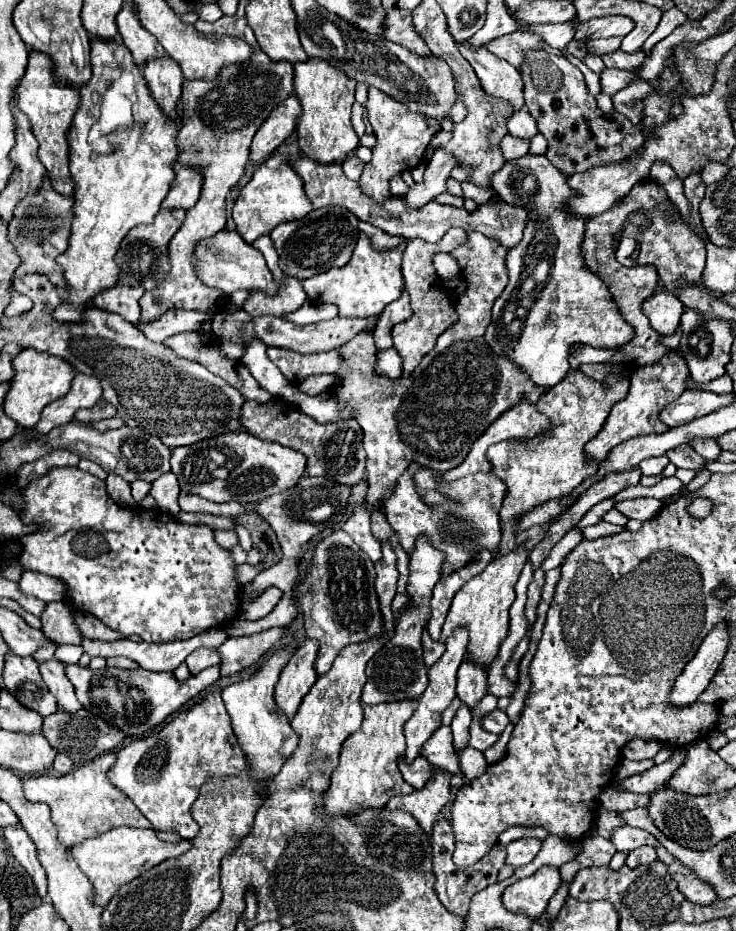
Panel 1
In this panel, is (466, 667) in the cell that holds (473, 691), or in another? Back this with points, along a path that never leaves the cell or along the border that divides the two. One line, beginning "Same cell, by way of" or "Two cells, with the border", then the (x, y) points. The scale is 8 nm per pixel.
Same cell, by way of (465, 681)

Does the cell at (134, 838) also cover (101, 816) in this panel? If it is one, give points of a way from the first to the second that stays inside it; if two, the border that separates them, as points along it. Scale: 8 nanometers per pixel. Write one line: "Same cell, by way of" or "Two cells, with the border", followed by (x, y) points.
Two cells, with the border (70, 850), (86, 840), (98, 837), (117, 827), (127, 826), (154, 830)

